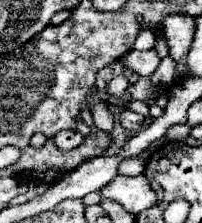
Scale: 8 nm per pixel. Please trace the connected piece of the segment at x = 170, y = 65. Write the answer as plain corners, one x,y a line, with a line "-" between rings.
170,57
162,59
162,63
160,63
158,69
150,75
150,79
152,79
152,83
154,83
156,87
168,87
168,85
172,85
174,79
176,79
176,63
174,63

